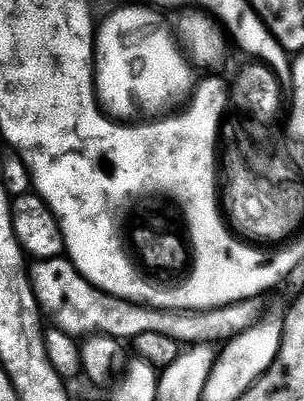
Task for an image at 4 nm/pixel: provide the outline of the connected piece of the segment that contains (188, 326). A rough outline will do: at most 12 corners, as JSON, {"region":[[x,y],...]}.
{"region":[[67,258],[31,265],[41,313],[73,338],[163,334],[220,346],[258,322],[254,299],[148,308],[95,288]]}

